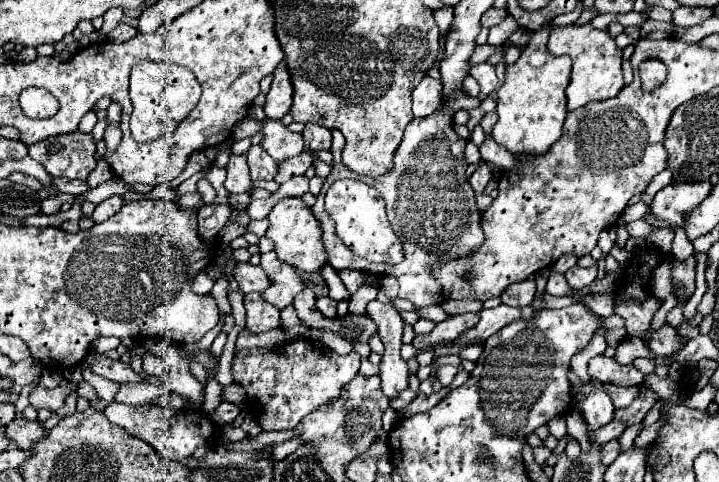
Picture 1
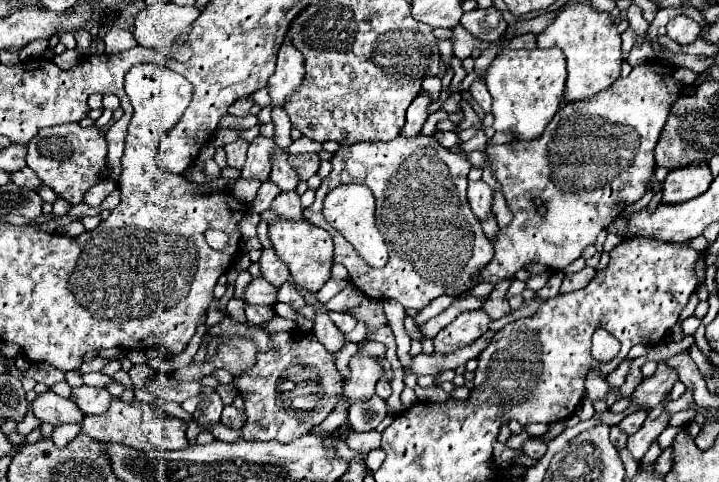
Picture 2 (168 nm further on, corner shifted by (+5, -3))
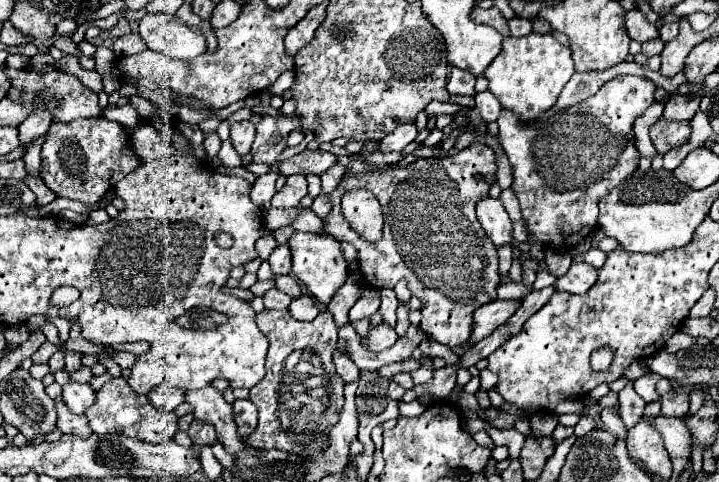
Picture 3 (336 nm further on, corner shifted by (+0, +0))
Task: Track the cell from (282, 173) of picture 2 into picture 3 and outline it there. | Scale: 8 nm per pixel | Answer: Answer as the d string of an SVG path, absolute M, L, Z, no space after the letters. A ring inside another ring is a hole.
M288 175L286 185L272 197L272 207L280 207L280 209L296 207L304 195L308 195L306 177L304 175Z

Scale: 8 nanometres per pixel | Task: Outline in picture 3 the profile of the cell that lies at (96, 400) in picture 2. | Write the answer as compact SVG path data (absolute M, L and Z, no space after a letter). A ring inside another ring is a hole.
M72 381L62 387L62 401L68 405L68 409L72 413L82 415L88 409L88 405L92 405L92 401L96 401L96 391L92 389L92 385Z

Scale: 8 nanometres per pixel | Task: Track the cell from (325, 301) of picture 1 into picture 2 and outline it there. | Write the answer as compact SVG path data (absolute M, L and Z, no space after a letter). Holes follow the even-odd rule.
M325 312L315 314L313 334L325 346L325 350L329 350L329 354L337 354L345 346L345 336L337 330L337 326L329 320Z

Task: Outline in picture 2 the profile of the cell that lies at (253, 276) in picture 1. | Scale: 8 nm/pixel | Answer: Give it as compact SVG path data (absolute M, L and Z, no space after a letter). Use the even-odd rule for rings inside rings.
M255 278L245 290L247 304L257 306L275 306L277 304L277 288L269 284L265 278Z

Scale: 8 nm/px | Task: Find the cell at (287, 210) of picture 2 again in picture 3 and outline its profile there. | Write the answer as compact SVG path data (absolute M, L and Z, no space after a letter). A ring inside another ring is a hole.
M298 205L296 211L298 211L298 215L296 215L296 219L292 221L292 227L294 227L296 231L322 233L322 219L320 219L316 213L312 213L310 207L302 207L302 205Z

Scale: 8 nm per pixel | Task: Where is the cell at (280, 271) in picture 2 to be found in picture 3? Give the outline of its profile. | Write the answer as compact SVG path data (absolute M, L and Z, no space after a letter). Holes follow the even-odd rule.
M288 245L276 247L272 251L272 255L268 257L268 263L270 263L274 275L286 275L286 273L290 273L290 249L288 249Z

